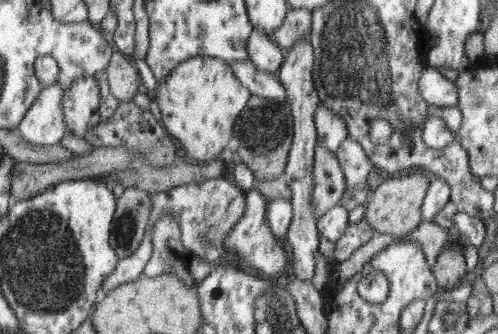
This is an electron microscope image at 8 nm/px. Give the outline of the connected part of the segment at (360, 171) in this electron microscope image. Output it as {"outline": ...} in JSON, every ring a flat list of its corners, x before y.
{"outline":[[346,138,336,152,341,169,345,173,346,187,339,204,352,211,354,207,366,205,372,195,368,184,368,173,375,169,360,142]]}

